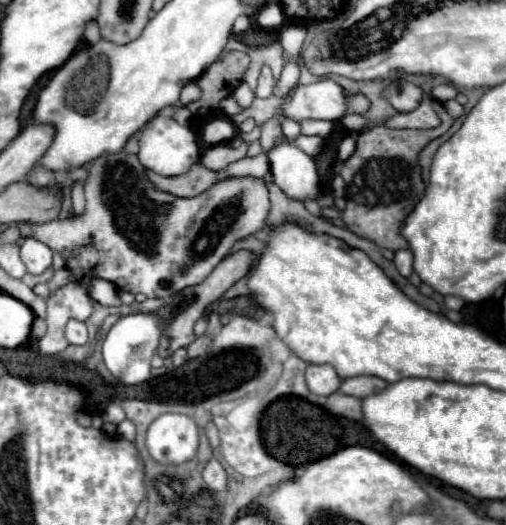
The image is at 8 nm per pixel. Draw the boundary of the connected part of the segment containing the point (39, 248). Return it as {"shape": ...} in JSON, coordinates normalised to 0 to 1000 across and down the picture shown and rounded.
{"shape":[[[69,451],[45,455],[38,486],[61,524],[81,524],[89,512],[101,509],[105,497],[105,478],[89,463],[73,459]]]}

